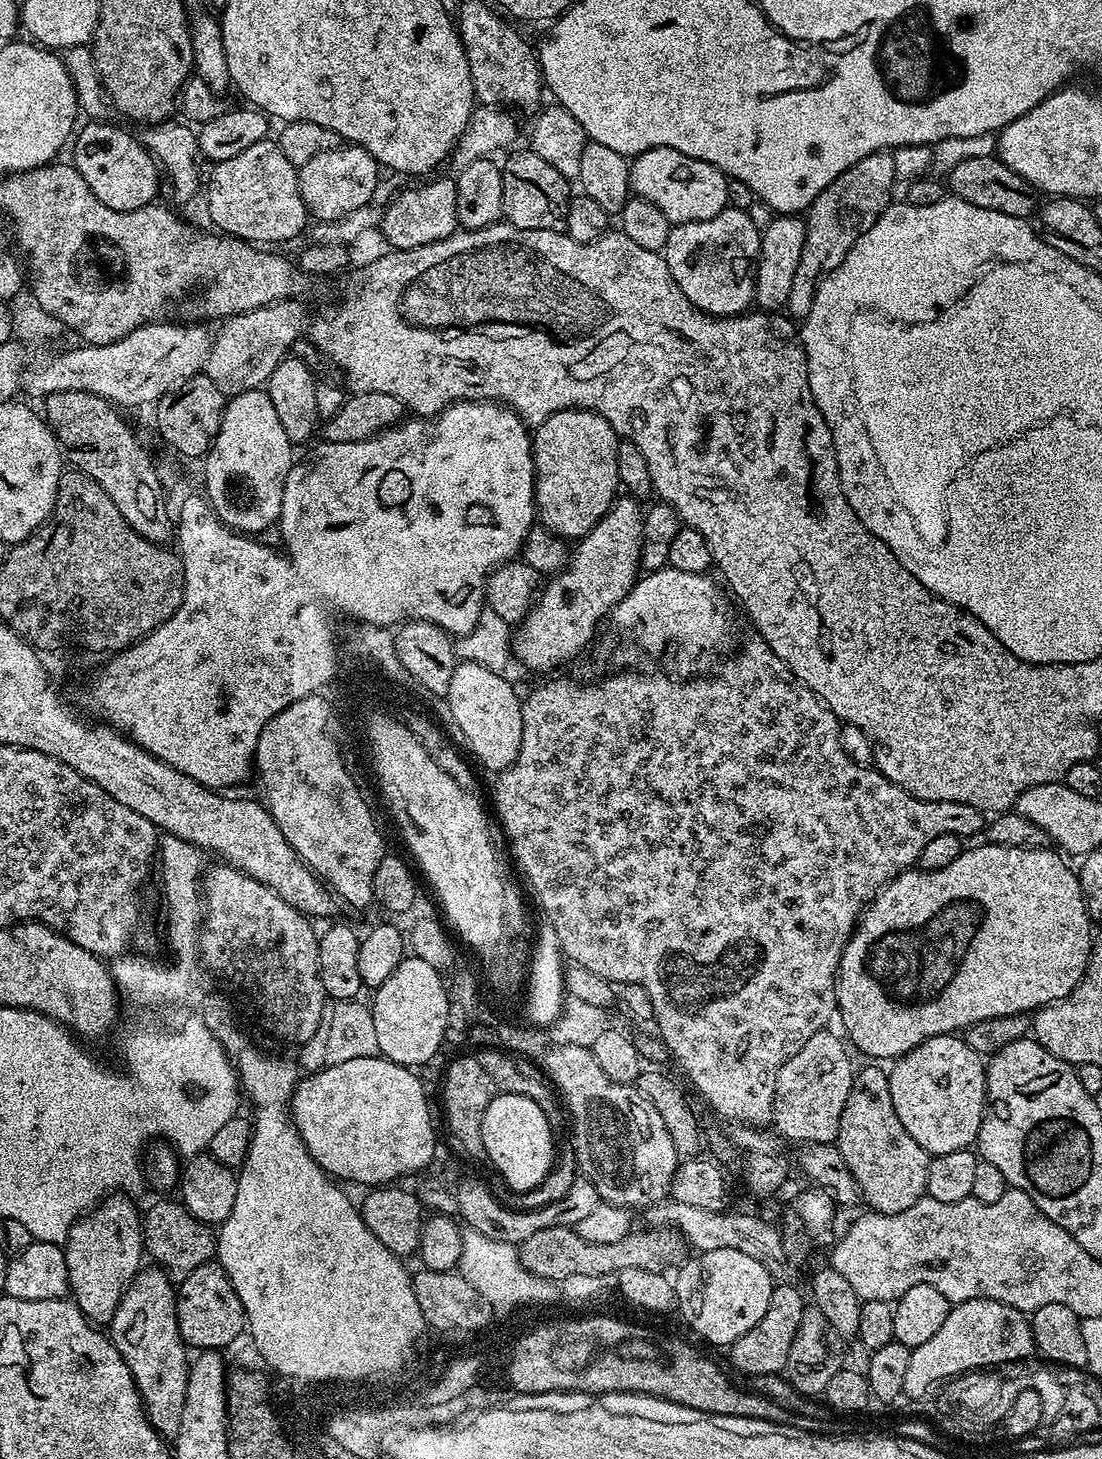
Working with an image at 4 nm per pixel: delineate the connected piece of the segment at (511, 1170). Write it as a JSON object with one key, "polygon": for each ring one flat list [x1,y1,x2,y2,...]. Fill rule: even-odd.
{"polygon":[[497,1094,486,1106,486,1114,482,1114,482,1146,486,1146,487,1163,501,1175,515,1192,528,1192,547,1178,554,1165,554,1139,548,1125,546,1114,542,1114,542,1106,538,1102,530,1102,530,1098,522,1098,522,1094]]}

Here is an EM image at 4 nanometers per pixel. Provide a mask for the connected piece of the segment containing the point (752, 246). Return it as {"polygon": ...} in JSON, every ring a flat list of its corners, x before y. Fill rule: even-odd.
{"polygon":[[729,206,709,220,675,225,670,238,666,238,662,255,674,282,678,282,678,290,682,290,686,298,690,298,695,308,710,316,739,316,747,313,754,304,760,233,761,229,754,226,747,211]]}

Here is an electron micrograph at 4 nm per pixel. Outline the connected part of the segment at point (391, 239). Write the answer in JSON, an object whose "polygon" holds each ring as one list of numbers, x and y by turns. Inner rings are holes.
{"polygon":[[451,175,441,180,432,180,429,184,420,184,417,188,408,188,400,192,378,220,378,229,388,239,387,247,392,250,417,248,430,242,438,242,457,231,458,194,456,181]]}

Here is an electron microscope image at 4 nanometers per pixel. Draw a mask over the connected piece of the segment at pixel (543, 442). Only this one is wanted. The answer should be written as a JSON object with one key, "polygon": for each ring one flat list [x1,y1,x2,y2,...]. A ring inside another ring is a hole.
{"polygon":[[567,408,550,414,546,422,535,425,531,437,539,523,565,538,585,536,608,513,622,488,616,431,597,412]]}

